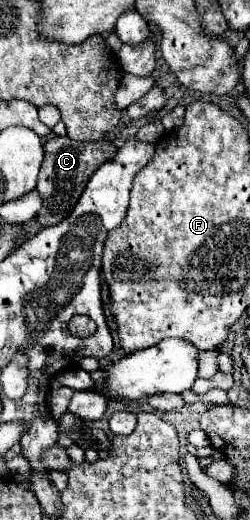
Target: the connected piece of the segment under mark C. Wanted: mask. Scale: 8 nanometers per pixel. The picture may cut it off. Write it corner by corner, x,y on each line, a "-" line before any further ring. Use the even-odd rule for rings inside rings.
53,137
45,141
45,159
39,173
37,191
43,197
43,207
39,211
39,229
61,223
71,209
77,205
89,177
109,159
115,157
115,145
111,141
75,141
69,137

